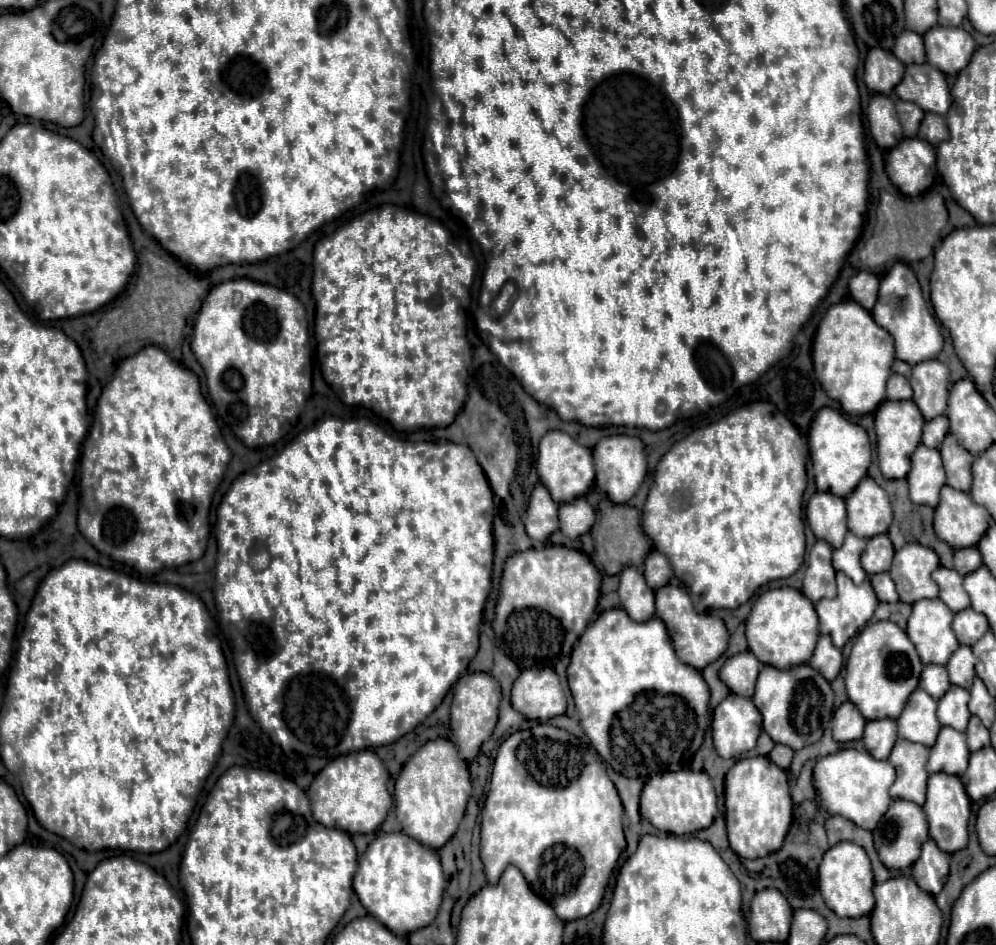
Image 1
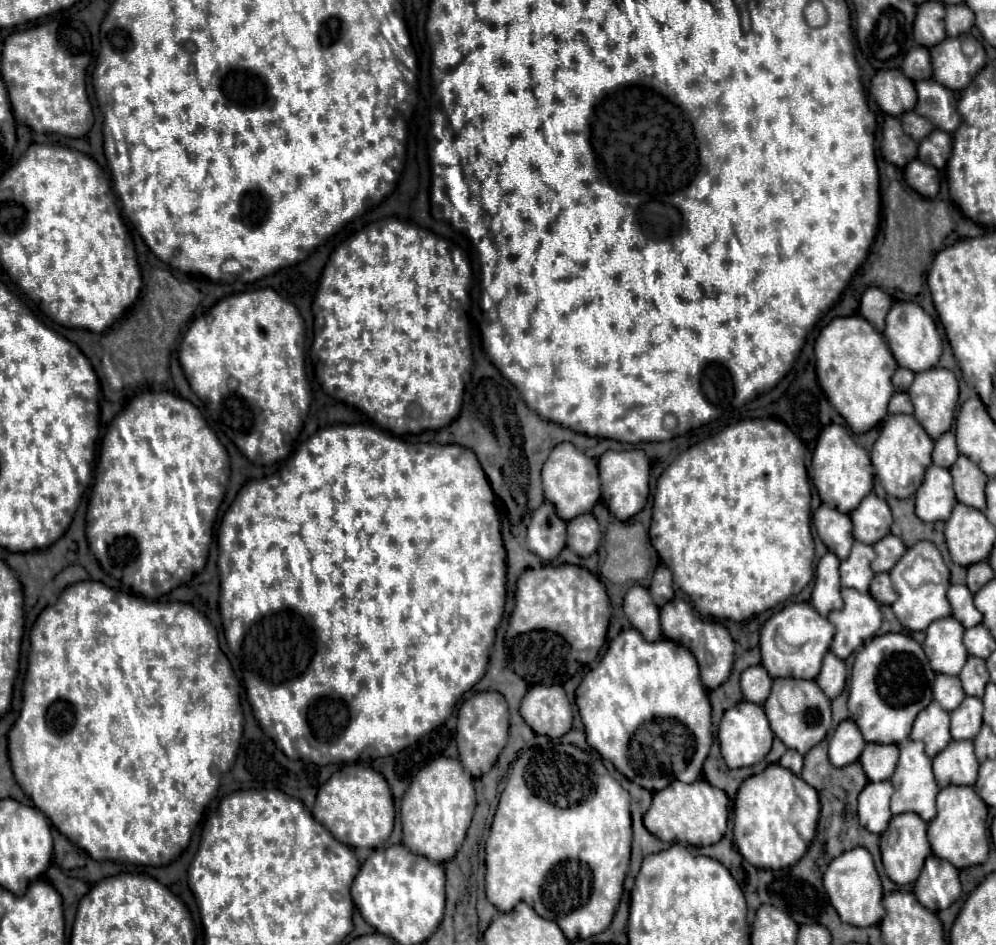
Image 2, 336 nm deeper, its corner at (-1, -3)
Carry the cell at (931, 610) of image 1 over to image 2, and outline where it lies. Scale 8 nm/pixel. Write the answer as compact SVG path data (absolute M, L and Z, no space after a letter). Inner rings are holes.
M955 617L937 619L925 631L925 655L929 657L929 665L935 673L943 675L959 675L965 661L967 649L961 641L963 625Z

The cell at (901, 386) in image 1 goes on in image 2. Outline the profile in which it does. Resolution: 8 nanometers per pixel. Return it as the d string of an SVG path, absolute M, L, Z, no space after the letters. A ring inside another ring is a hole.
M903 391L893 393L893 397L889 401L889 413L907 413L907 415L911 415L913 413L913 405L911 405L909 395L903 393Z

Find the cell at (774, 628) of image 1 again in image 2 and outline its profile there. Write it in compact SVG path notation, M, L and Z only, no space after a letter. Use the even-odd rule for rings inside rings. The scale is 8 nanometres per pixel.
M811 603L787 605L761 627L761 665L771 677L815 679L821 669L823 655L829 651L833 635L833 625L821 617Z

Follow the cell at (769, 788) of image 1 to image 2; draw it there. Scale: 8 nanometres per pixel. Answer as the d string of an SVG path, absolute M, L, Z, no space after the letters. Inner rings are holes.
M779 763L767 765L761 773L747 777L735 799L733 841L751 865L761 869L783 869L795 865L815 837L819 817L817 791L793 771Z

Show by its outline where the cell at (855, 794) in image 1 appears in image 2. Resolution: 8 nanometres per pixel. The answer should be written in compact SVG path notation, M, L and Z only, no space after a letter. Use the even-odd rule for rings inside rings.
M869 781L857 799L857 817L863 827L871 833L883 833L891 819L889 799L893 795L893 785L889 781Z

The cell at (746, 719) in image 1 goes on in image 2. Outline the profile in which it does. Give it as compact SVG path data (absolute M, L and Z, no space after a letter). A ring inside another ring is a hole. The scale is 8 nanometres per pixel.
M739 701L735 707L727 709L721 723L719 723L719 745L721 755L729 769L737 767L749 767L759 763L771 749L773 743L773 731L769 727L769 721L765 717L765 711L761 705L753 705L749 701Z

